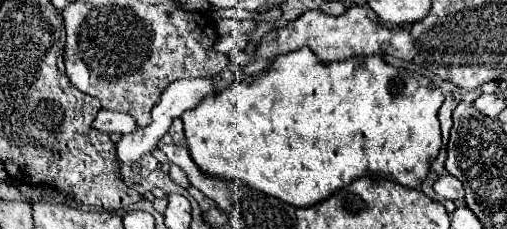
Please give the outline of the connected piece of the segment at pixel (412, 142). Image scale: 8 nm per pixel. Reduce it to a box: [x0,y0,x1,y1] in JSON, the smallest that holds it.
[181,47,443,207]

